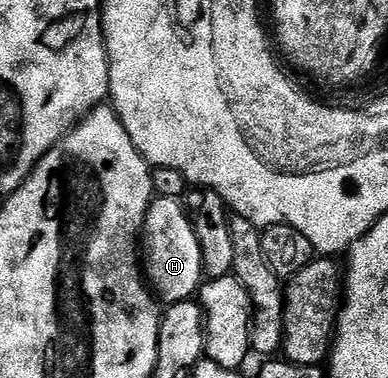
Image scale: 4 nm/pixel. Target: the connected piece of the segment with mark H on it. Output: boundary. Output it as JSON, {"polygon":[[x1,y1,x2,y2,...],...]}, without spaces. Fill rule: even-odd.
{"polygon":[[155,196,142,224,140,245,144,250,145,276,163,302,188,301,199,292,204,281,202,252,186,206,179,198]]}

